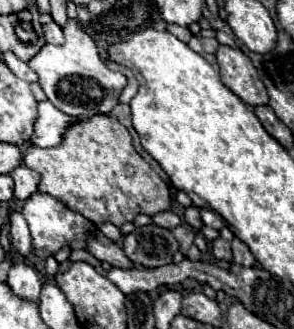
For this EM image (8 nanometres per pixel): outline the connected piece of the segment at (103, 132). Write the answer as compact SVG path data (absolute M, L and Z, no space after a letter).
M93 115L71 123L57 147L27 147L23 163L41 175L39 193L53 195L95 225L113 223L121 227L139 213L155 215L171 211L171 193L167 183L135 151L133 137L123 123L109 115Z

